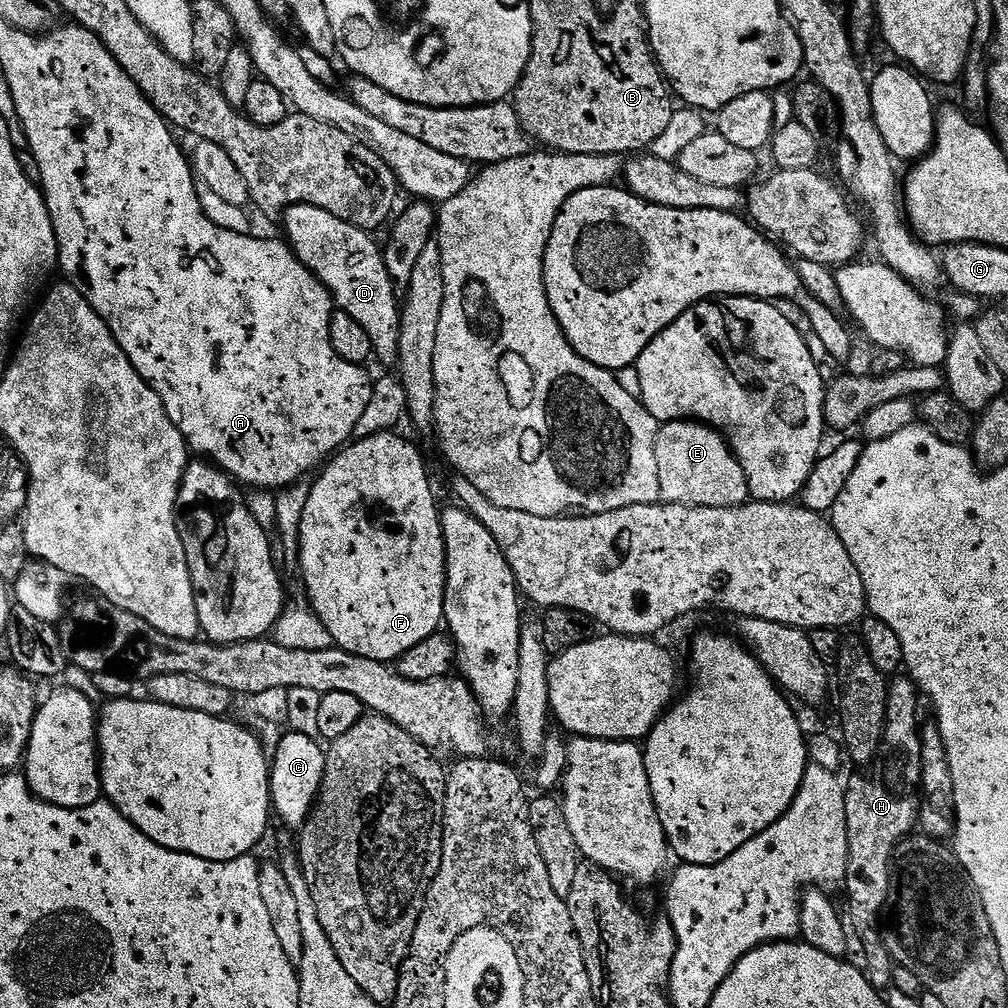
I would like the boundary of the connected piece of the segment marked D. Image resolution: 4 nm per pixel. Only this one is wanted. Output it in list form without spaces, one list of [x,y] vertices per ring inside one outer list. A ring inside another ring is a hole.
[[[292,204],[291,207],[284,210],[283,220],[286,228],[284,236],[294,255],[320,279],[321,284],[326,286],[326,290],[332,295],[333,305],[339,311],[350,314],[350,318],[354,318],[354,322],[359,322],[362,330],[366,330],[366,334],[370,334],[375,359],[377,361],[380,359],[388,367],[385,369],[395,369],[399,362],[401,307],[398,305],[398,288],[393,284],[390,274],[386,270],[381,245],[376,245],[372,241],[373,237],[358,226],[354,226],[350,222],[342,222],[342,218],[334,218],[334,214],[330,214],[318,206]]]

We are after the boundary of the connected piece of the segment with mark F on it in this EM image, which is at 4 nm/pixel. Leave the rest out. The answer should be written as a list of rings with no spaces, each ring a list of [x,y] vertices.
[[[395,431],[376,432],[372,436],[361,436],[355,442],[339,449],[323,465],[320,477],[308,490],[306,514],[302,514],[302,530],[300,531],[300,567],[304,572],[304,584],[308,587],[306,599],[312,610],[318,614],[322,626],[330,630],[335,647],[346,650],[350,654],[358,654],[362,658],[395,662],[400,656],[422,638],[430,638],[441,627],[444,618],[444,583],[448,577],[448,567],[444,564],[444,535],[440,525],[441,509],[436,508],[436,496],[432,493],[432,484],[428,481],[428,468],[424,465],[424,456],[408,440],[395,436]]]

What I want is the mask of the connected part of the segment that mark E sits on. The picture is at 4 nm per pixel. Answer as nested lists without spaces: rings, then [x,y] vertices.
[[[669,420],[656,430],[654,458],[658,462],[660,500],[666,504],[694,504],[733,508],[749,503],[746,474],[727,440],[715,428],[694,420]]]

